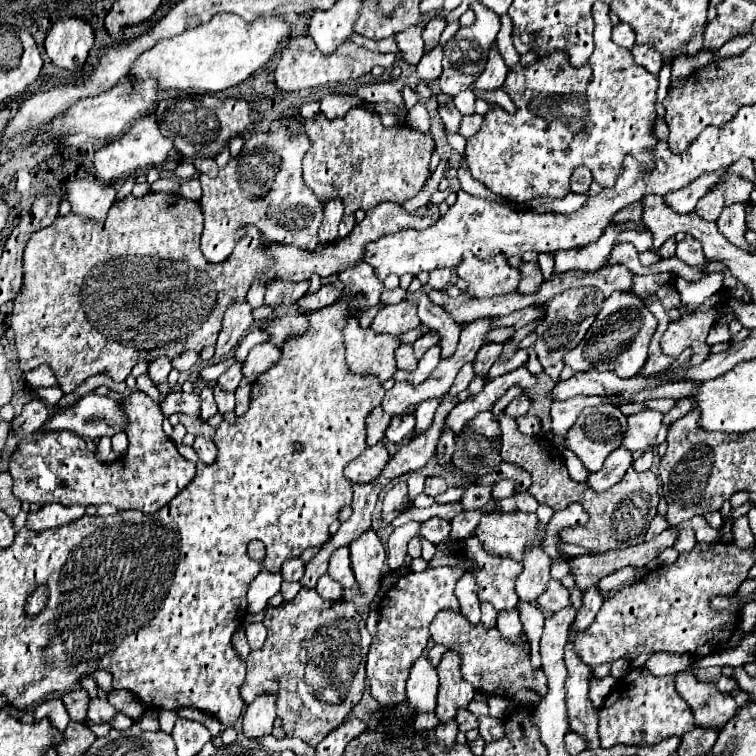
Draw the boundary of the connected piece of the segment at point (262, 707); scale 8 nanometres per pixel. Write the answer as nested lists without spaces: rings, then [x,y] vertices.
[[[273,694],[259,696],[253,704],[249,704],[243,714],[243,736],[249,740],[269,736],[273,730],[273,720],[277,716],[275,710],[277,706]]]

